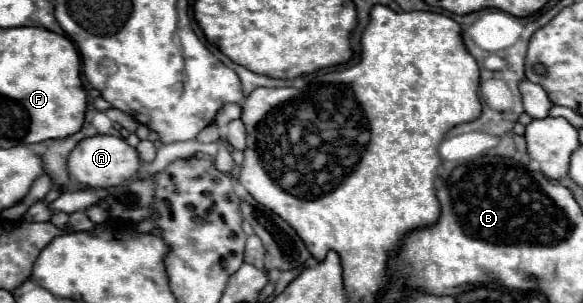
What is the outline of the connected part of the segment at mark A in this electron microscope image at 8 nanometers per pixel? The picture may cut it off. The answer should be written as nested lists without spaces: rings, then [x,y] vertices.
[[[95,135],[83,139],[69,155],[67,161],[67,173],[73,181],[77,181],[81,187],[89,189],[111,189],[119,187],[125,181],[133,179],[135,173],[139,171],[141,161],[137,157],[137,151],[127,145],[125,139],[113,137],[113,135]]]

